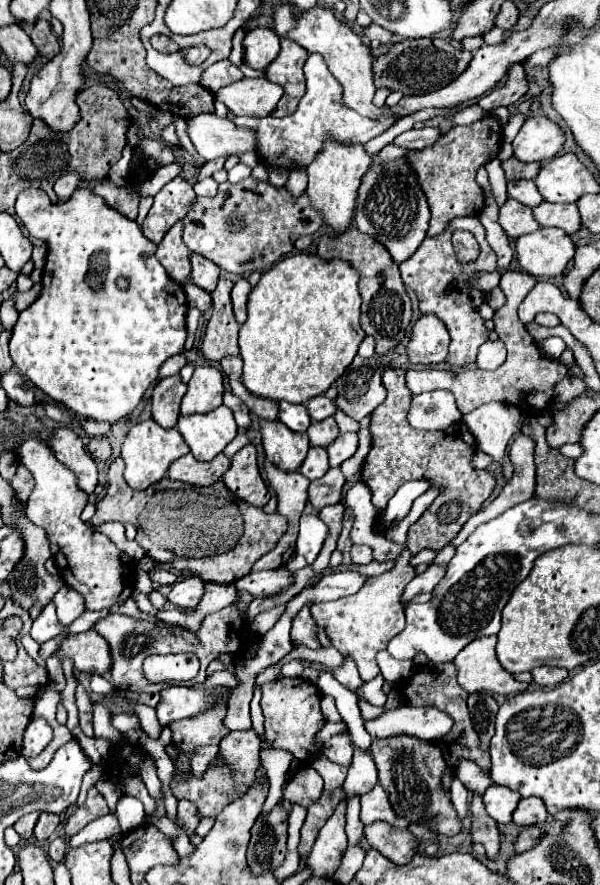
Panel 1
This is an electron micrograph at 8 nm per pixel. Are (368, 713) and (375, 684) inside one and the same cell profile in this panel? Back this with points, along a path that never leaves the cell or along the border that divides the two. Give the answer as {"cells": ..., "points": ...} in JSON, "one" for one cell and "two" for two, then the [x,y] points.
{"cells":"two","points":[[361,700],[371,702],[373,705],[376,706],[383,706],[386,703]]}

